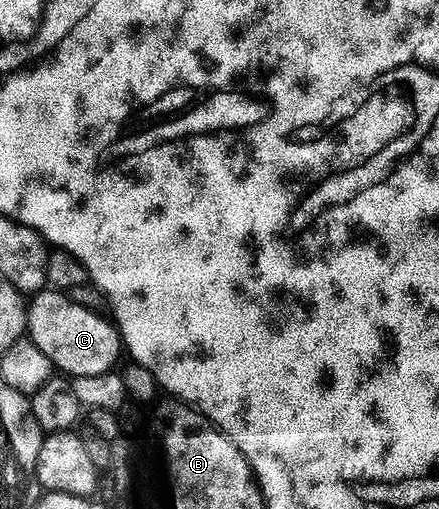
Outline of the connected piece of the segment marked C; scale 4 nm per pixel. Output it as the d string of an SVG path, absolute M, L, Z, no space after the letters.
M61 290L32 293L27 304L27 336L51 358L54 369L69 378L108 372L123 356L121 333L116 327L102 313L79 306Z

